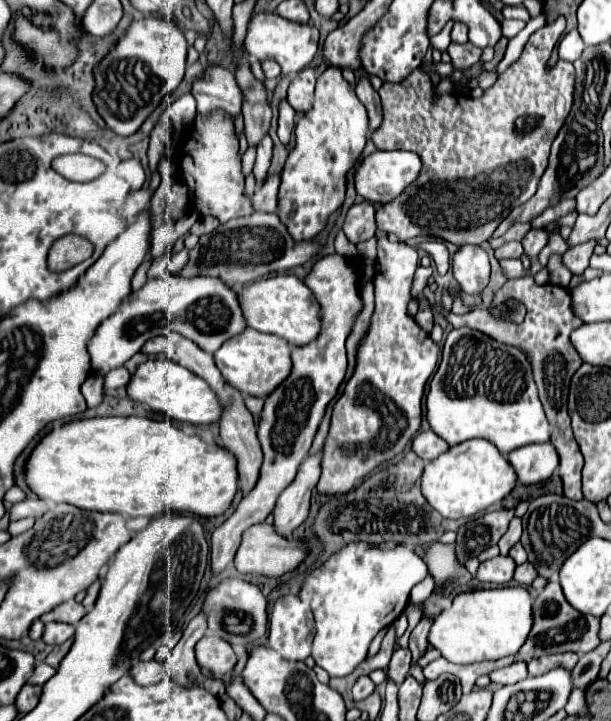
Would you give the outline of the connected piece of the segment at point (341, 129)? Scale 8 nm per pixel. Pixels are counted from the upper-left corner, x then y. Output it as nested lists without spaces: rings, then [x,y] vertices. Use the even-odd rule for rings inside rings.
[[[330,66],[322,76],[318,76],[316,82],[316,100],[312,110],[308,110],[294,128],[294,148],[288,154],[288,160],[282,170],[282,184],[278,190],[278,216],[280,222],[286,226],[292,240],[312,240],[318,236],[326,224],[328,216],[334,214],[342,204],[346,196],[346,182],[348,172],[354,168],[356,160],[360,158],[366,142],[368,142],[368,112],[364,110],[364,104],[358,100],[354,86],[350,86],[342,78],[342,70]]]

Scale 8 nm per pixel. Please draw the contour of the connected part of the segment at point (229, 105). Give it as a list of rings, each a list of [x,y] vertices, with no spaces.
[[[214,66],[204,72],[200,80],[194,82],[192,94],[198,102],[198,114],[210,116],[216,110],[226,112],[232,120],[242,114],[242,90],[230,70]]]

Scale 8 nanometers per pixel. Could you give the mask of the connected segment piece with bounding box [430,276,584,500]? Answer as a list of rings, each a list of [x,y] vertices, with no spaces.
[[[524,276],[524,278],[516,278],[516,280],[508,280],[502,290],[494,296],[492,304],[500,304],[506,298],[514,298],[520,300],[528,314],[524,318],[522,324],[512,324],[512,322],[504,322],[504,320],[494,320],[492,314],[488,312],[488,308],[476,308],[468,314],[454,314],[448,312],[442,304],[434,304],[430,306],[436,314],[444,316],[446,322],[450,322],[454,328],[474,328],[480,330],[484,334],[488,334],[494,340],[500,340],[508,346],[516,346],[520,348],[530,364],[532,364],[532,372],[534,372],[534,380],[540,392],[540,400],[544,404],[544,412],[548,416],[548,422],[552,426],[552,444],[558,450],[560,456],[560,466],[558,466],[558,474],[564,482],[564,496],[572,498],[572,500],[582,500],[582,490],[580,490],[580,470],[582,470],[582,454],[578,448],[578,442],[574,438],[574,432],[570,428],[570,416],[566,410],[568,404],[568,386],[572,380],[572,374],[582,366],[582,358],[580,354],[576,354],[576,348],[570,342],[570,334],[572,330],[580,328],[584,322],[580,322],[580,318],[574,314],[572,310],[572,296],[566,288],[556,286],[556,284],[536,284],[532,276]]]

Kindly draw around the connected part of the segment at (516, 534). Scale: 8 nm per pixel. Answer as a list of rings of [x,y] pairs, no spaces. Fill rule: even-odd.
[[[512,518],[510,522],[510,528],[508,532],[500,538],[500,554],[508,554],[508,550],[520,540],[520,534],[522,534],[522,524],[520,524],[520,518]]]

